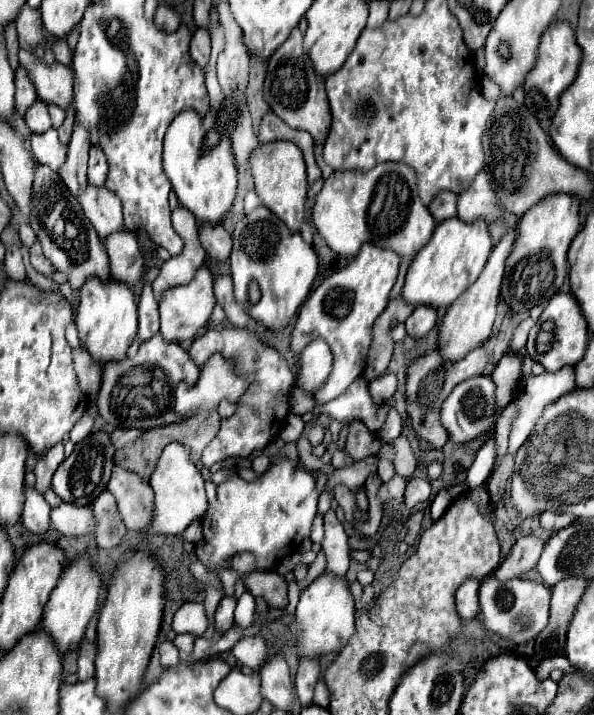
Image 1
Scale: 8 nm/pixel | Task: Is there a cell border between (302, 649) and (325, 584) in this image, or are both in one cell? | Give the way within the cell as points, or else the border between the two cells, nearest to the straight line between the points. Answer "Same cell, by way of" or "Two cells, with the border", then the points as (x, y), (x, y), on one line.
Same cell, by way of (320, 615)

